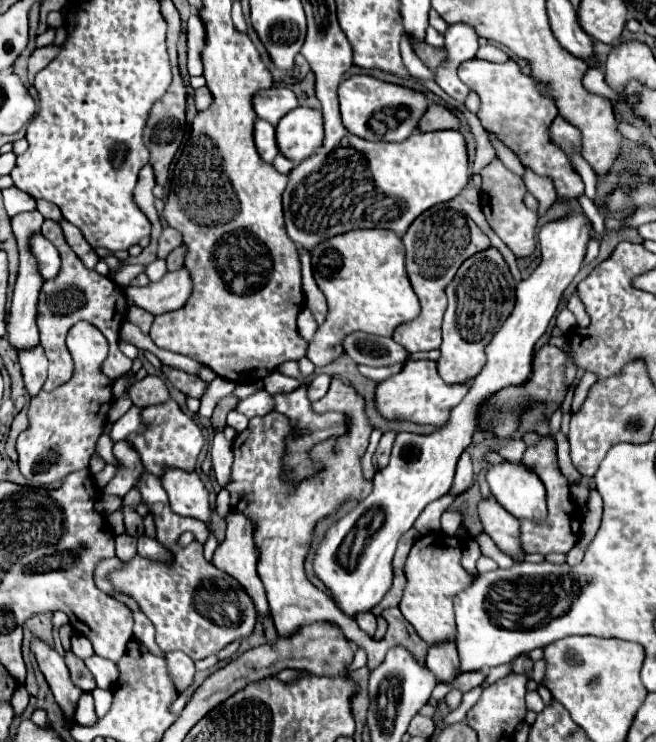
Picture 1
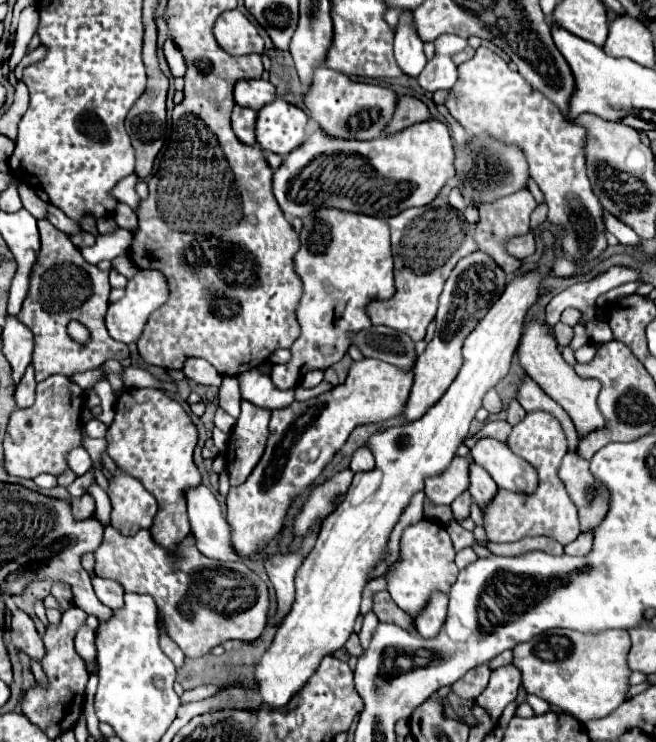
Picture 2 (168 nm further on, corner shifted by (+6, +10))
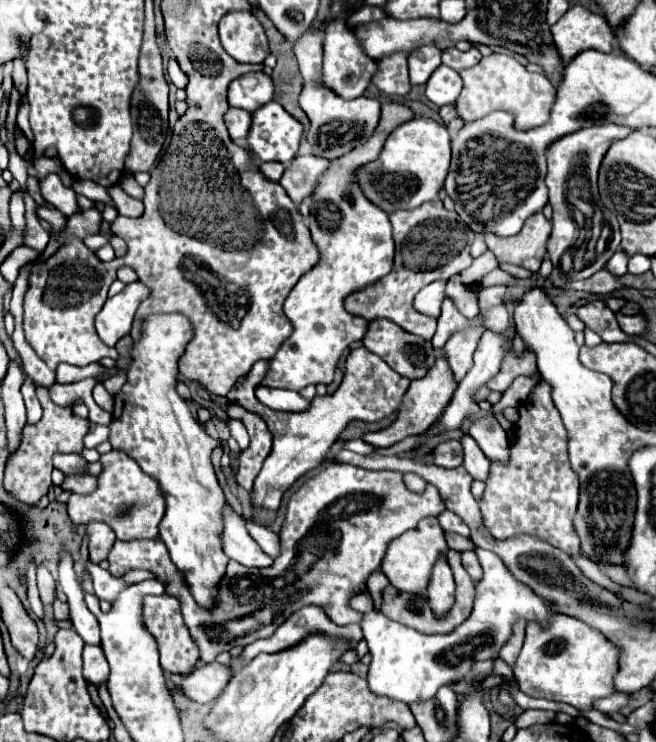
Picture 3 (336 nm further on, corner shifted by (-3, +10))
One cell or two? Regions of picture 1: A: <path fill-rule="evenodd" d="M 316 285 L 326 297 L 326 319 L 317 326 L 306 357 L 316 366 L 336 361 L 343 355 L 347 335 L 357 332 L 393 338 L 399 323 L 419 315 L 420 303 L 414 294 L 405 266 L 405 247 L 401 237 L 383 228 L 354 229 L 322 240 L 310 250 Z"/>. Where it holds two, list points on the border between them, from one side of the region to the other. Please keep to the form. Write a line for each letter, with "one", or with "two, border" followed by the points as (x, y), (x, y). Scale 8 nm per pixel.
A: one

